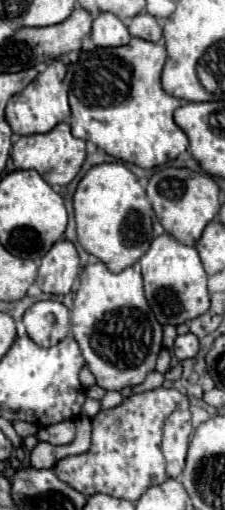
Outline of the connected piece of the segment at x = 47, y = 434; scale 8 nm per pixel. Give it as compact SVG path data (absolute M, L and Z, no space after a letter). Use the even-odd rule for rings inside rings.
M67 420L67 422L53 424L53 426L45 426L39 430L37 438L51 442L51 444L71 444L75 438L75 424L73 420Z

